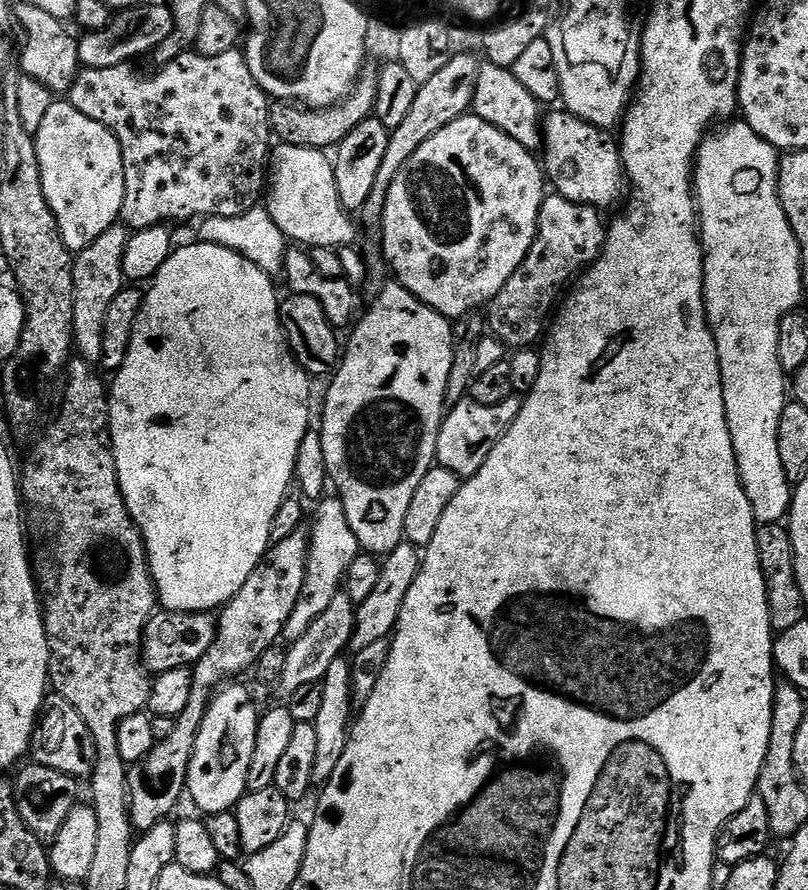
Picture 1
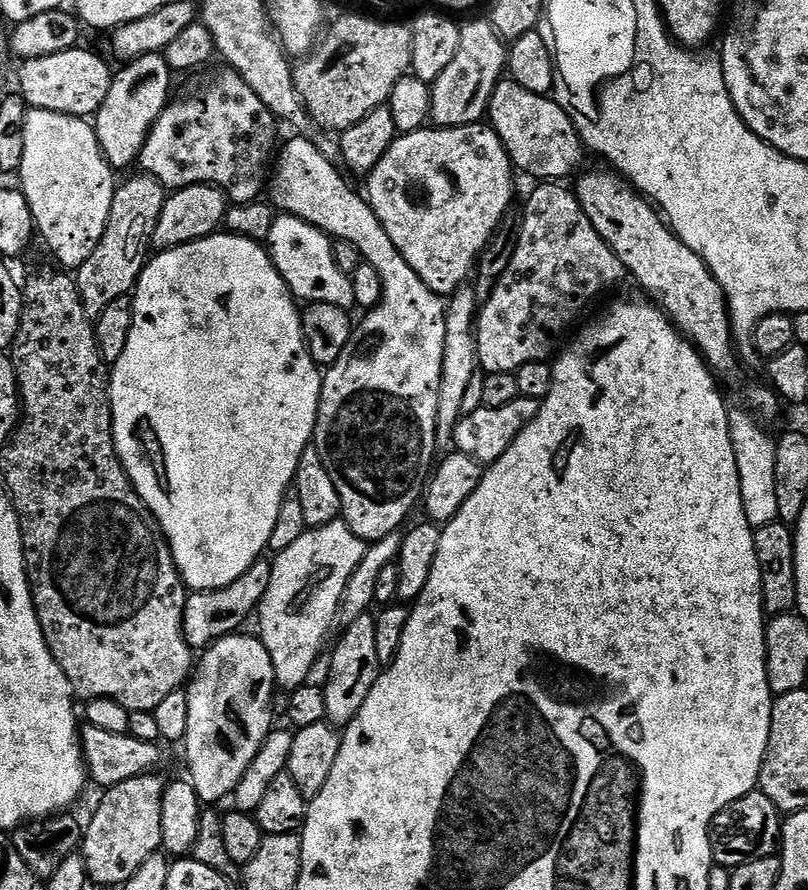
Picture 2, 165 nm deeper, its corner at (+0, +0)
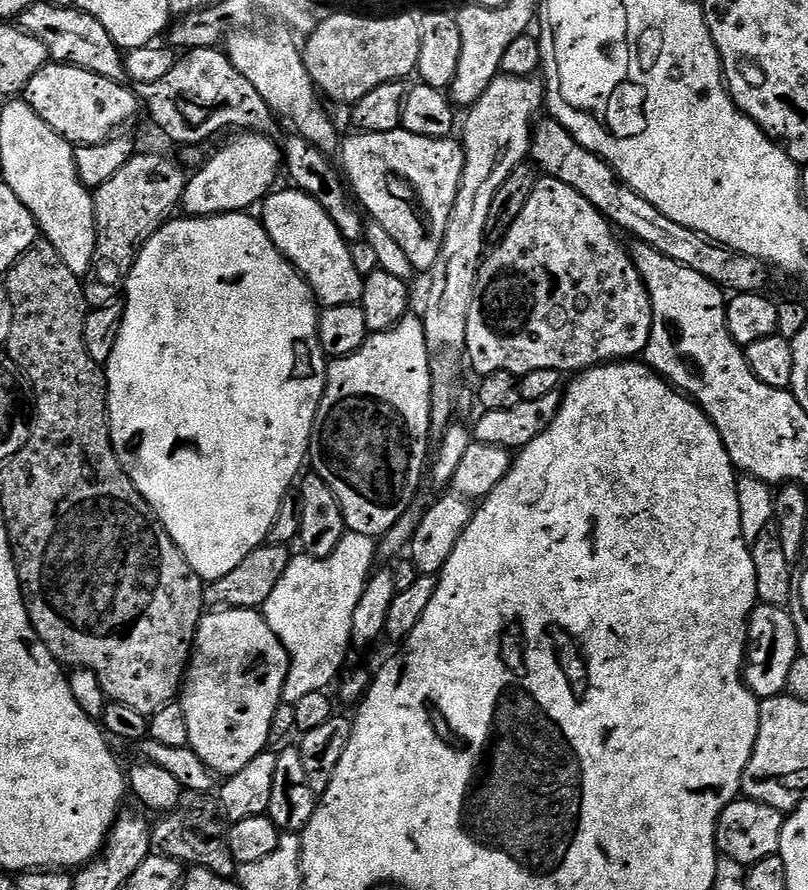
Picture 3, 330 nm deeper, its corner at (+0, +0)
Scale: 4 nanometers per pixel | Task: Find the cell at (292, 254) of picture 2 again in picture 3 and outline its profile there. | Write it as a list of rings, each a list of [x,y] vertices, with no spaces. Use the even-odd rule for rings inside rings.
[[[299,190],[291,191],[273,191],[262,204],[262,223],[274,246],[300,271],[312,295],[324,308],[359,304],[364,277],[358,274],[358,270],[354,270],[349,241],[344,241],[339,226],[332,221],[331,214],[320,205],[323,203],[317,197],[307,196]]]

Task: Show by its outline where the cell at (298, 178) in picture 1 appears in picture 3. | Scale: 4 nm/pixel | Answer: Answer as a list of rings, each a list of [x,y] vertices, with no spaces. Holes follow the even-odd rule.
[[[409,314],[398,321],[393,328],[385,332],[374,332],[369,335],[368,340],[354,354],[344,356],[340,360],[332,360],[328,365],[328,385],[324,387],[322,394],[322,402],[318,406],[318,414],[314,418],[314,426],[310,434],[310,442],[308,443],[307,459],[310,461],[311,471],[317,476],[321,476],[326,482],[326,486],[330,486],[330,490],[334,490],[334,494],[338,498],[338,502],[342,506],[342,514],[344,515],[344,526],[349,532],[357,532],[358,534],[366,534],[373,538],[384,536],[390,530],[390,526],[394,526],[394,522],[398,522],[398,518],[402,518],[402,514],[406,514],[408,508],[413,507],[416,491],[420,488],[420,479],[425,479],[426,465],[430,460],[430,448],[428,452],[428,440],[432,436],[432,357],[430,349],[426,342],[426,334],[424,333],[424,322],[419,315]]]

